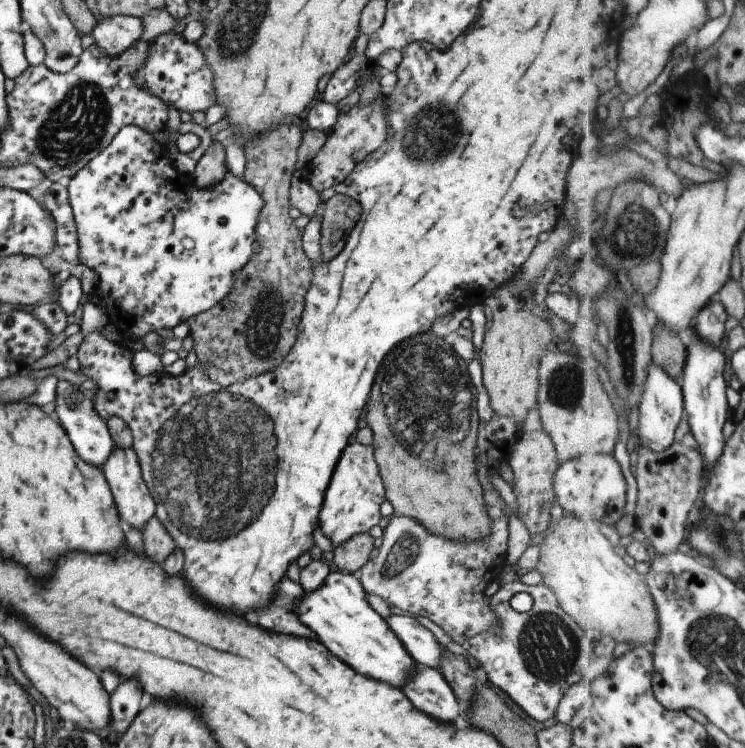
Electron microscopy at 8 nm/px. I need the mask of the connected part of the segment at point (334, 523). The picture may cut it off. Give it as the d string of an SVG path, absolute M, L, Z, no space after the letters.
M349 444L343 450L327 486L319 512L318 527L331 541L332 548L337 547L351 536L368 533L372 526L377 525L381 518L379 507L384 500L384 487L374 460L373 448L363 444Z

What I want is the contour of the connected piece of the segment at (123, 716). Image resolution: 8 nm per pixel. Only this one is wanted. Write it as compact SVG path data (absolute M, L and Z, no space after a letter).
M135 678L119 682L119 686L109 694L109 728L115 732L125 732L135 714L139 712L143 692Z

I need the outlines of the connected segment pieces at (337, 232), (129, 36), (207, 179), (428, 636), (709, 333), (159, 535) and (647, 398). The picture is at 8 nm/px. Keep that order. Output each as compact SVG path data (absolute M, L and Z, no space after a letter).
M335 194L325 202L319 240L322 262L335 258L343 248L343 242L359 220L361 210L355 200L341 194Z
M115 14L97 21L90 34L98 51L107 56L116 56L135 44L142 33L143 26L139 18Z
M211 143L197 164L191 175L192 182L197 188L213 187L226 176L224 151L221 144Z
M390 614L384 619L384 623L398 637L405 651L416 664L438 669L444 650L437 643L430 628L421 626L415 618L403 614Z
M718 298L711 300L698 315L697 324L694 326L697 336L707 344L721 346L726 334L727 320L729 314L725 304Z
M155 516L146 523L141 532L145 556L153 564L161 564L171 554L171 550L175 548L171 536L167 534Z
M651 362L649 364L643 398L638 405L638 410L637 438L640 446L653 453L668 450L674 444L677 430L686 413L685 394L683 394L682 384L679 384L660 363Z

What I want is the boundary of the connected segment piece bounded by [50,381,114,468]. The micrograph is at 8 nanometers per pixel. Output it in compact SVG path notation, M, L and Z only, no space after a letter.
M60 381L55 391L55 399L50 405L51 412L59 422L61 428L69 438L71 447L75 450L75 454L91 464L91 466L102 467L105 458L111 454L114 448L113 440L106 428L106 422L101 420L92 410L92 400L86 396L79 396L75 403L69 401L68 395L71 392L71 386L68 382Z

